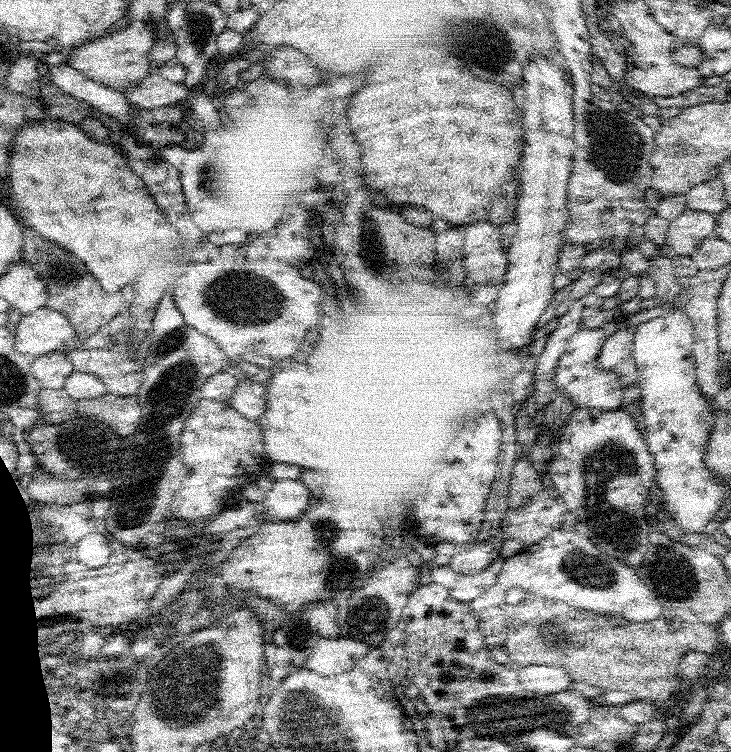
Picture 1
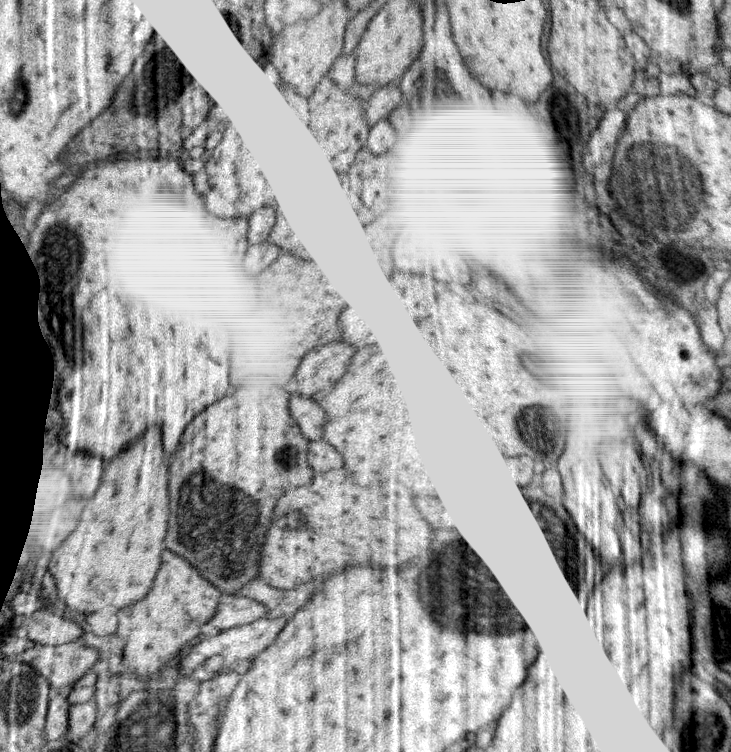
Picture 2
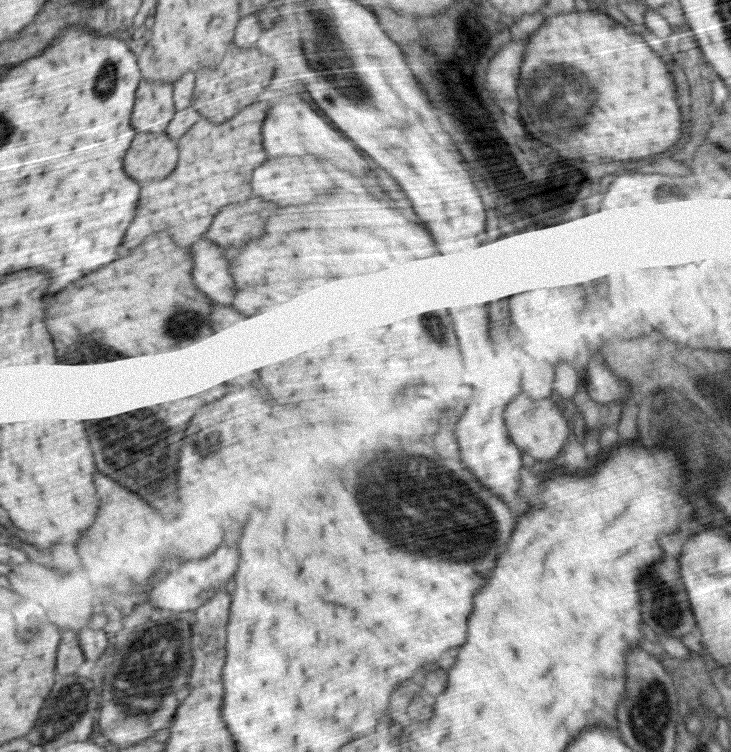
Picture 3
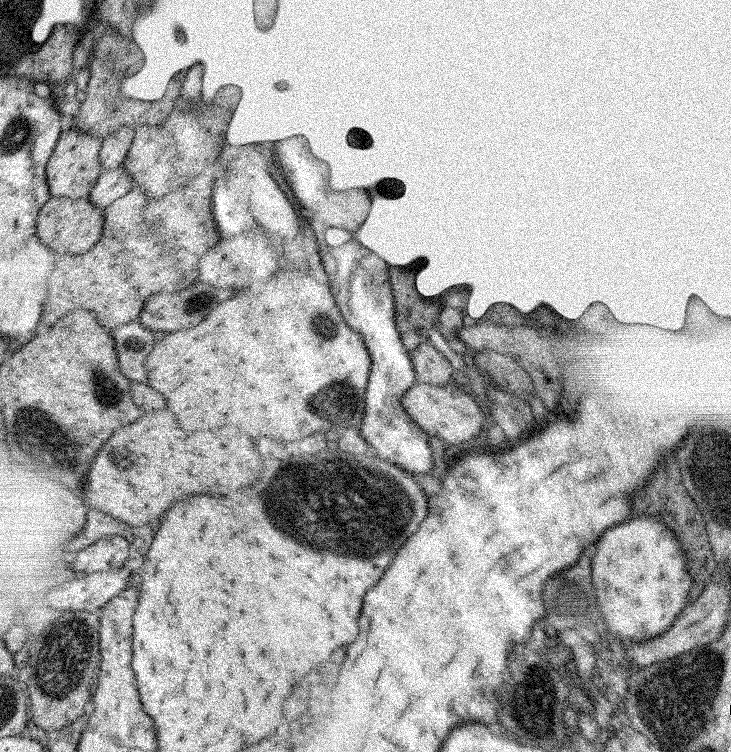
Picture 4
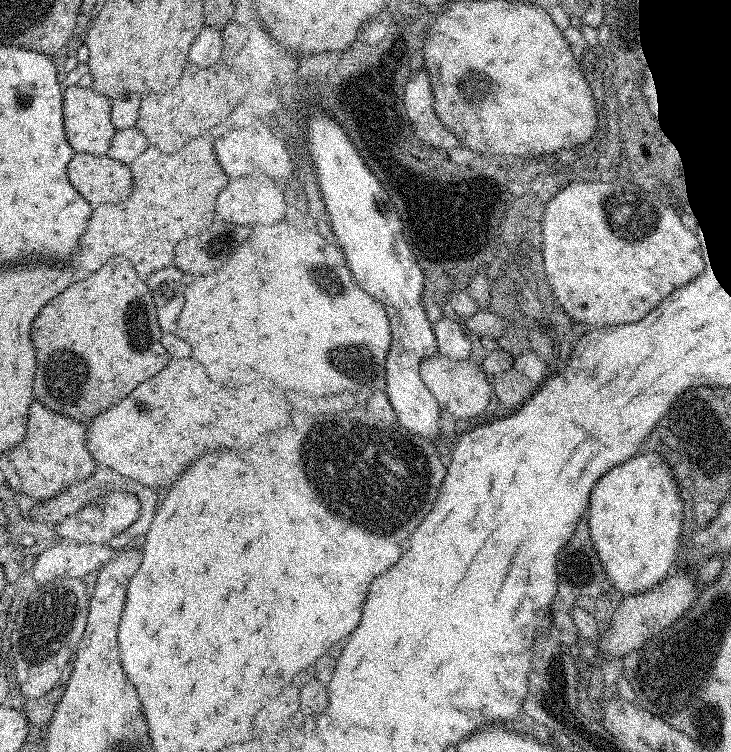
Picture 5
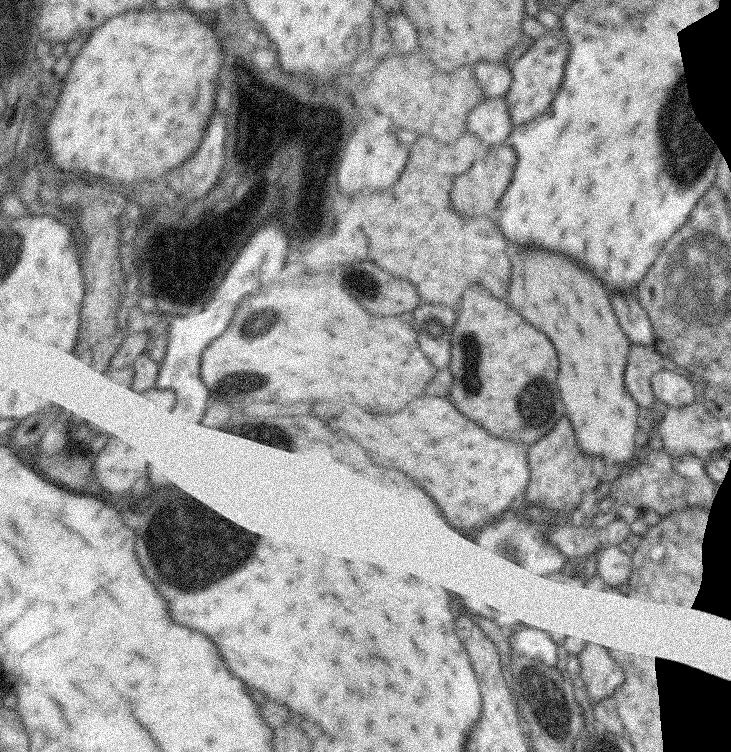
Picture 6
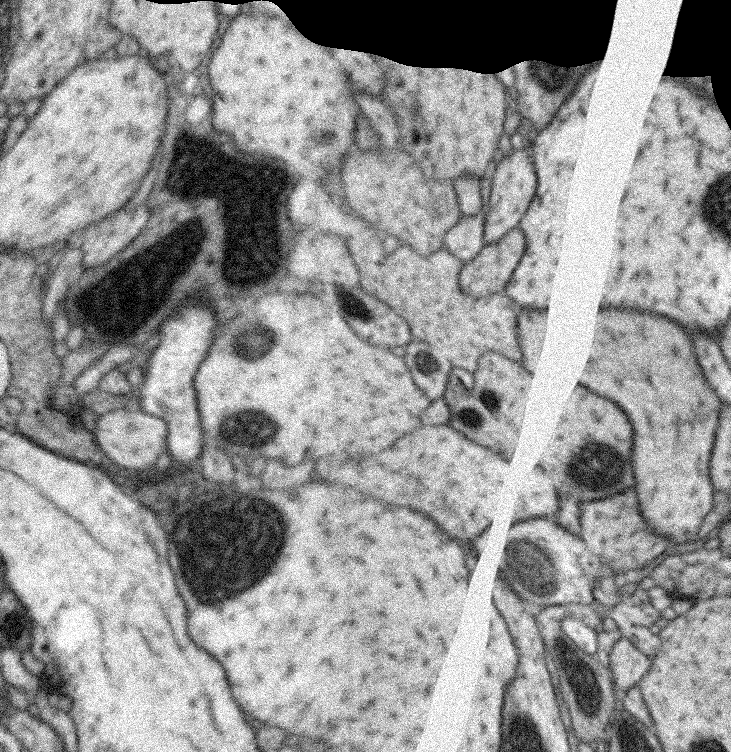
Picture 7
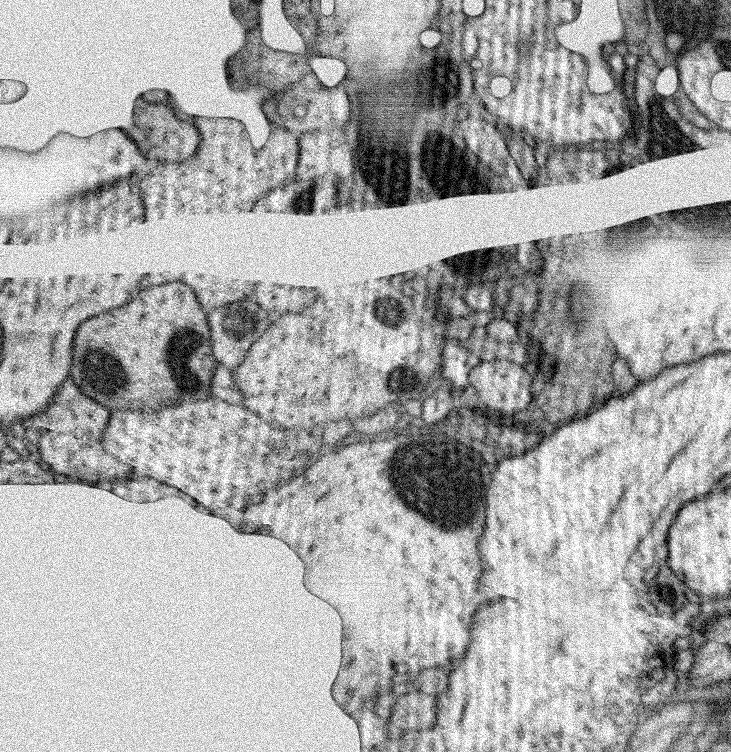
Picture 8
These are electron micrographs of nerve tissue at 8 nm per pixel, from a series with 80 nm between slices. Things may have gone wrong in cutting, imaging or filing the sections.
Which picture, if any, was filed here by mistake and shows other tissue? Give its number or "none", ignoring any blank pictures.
1

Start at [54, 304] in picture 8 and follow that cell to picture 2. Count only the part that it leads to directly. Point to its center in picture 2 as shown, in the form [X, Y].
[108, 558]

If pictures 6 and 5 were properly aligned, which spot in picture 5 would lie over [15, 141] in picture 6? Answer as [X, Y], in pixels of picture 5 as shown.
[618, 116]

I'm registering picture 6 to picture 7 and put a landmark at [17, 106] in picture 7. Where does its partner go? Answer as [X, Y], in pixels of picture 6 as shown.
[62, 57]

